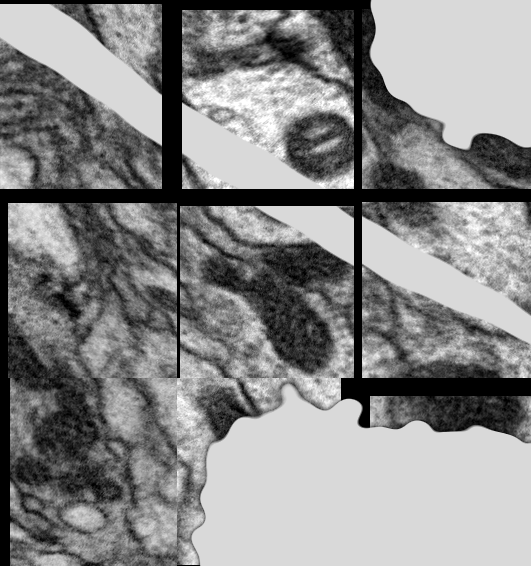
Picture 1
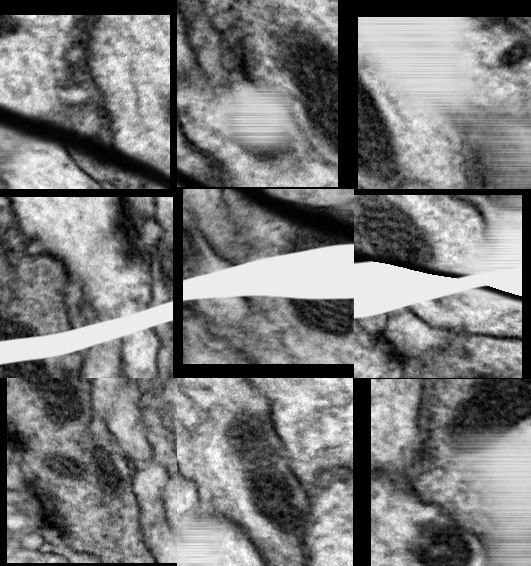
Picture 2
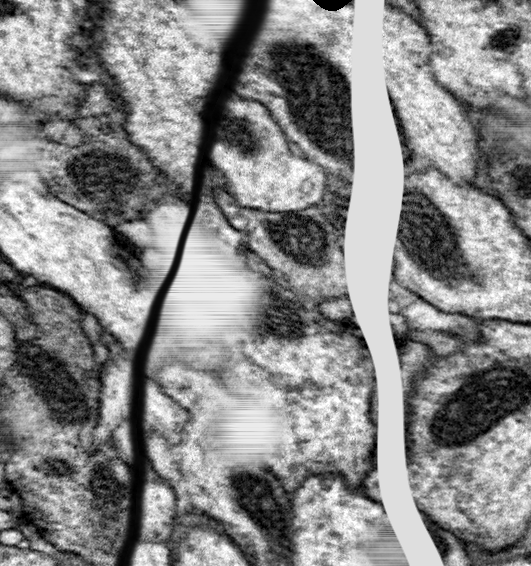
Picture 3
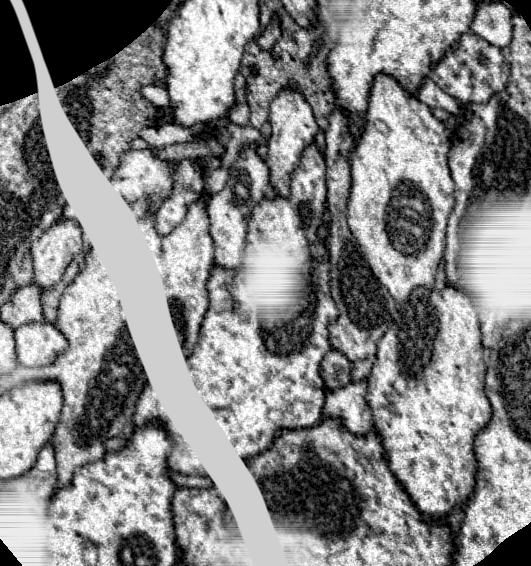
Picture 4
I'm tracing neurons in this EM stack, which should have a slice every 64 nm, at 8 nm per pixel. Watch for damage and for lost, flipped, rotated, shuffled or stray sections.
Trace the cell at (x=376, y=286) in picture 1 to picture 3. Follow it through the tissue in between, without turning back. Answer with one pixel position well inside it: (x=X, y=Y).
(x=397, y=298)

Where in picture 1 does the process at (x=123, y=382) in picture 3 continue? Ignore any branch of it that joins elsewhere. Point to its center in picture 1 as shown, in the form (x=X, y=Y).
(x=114, y=339)

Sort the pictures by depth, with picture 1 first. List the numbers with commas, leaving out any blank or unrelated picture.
1, 4, 2, 3

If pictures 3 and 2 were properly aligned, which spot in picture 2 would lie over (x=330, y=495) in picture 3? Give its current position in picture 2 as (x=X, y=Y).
(x=377, y=500)

